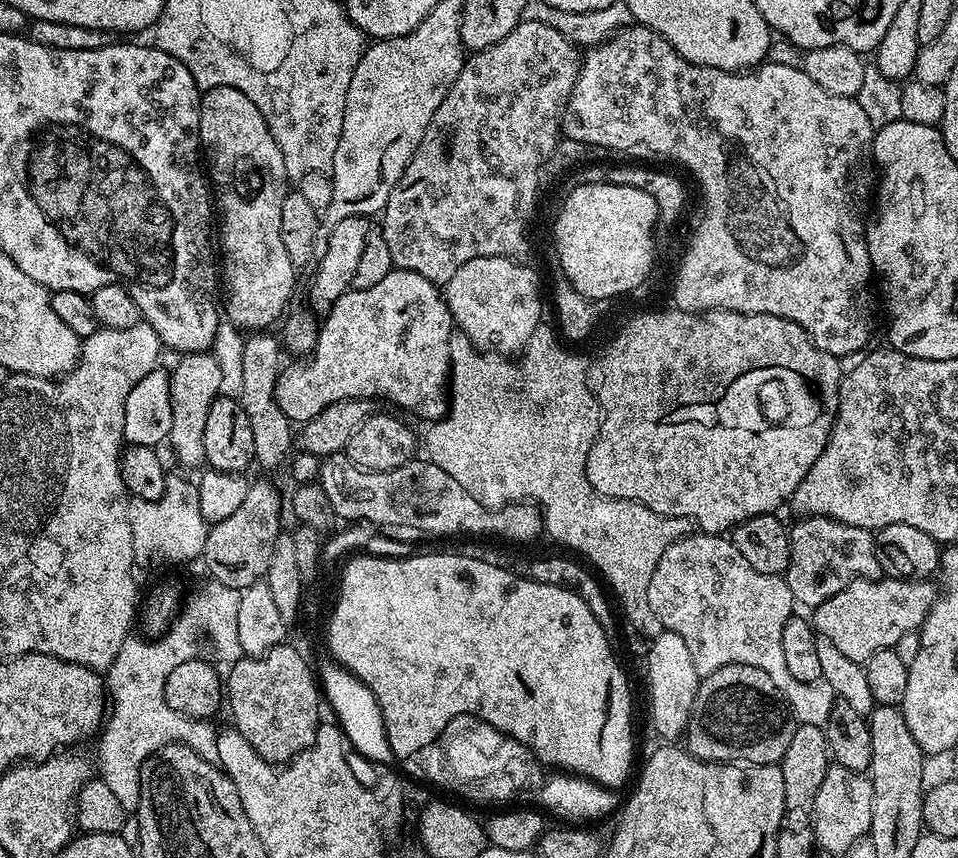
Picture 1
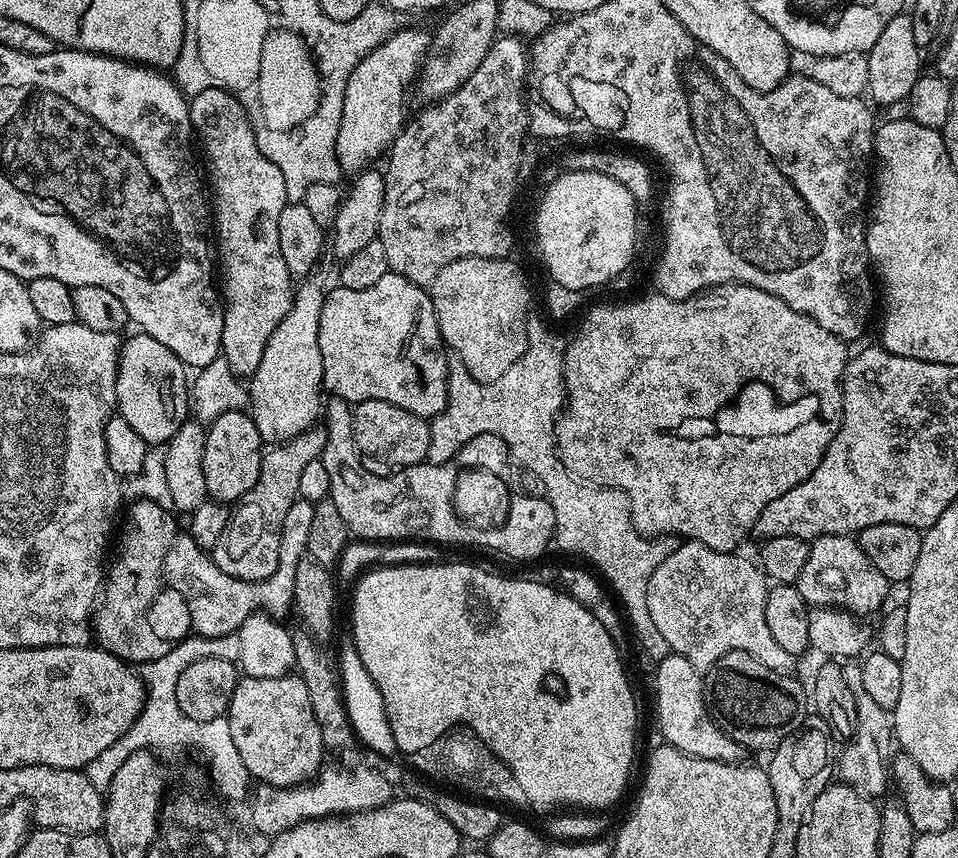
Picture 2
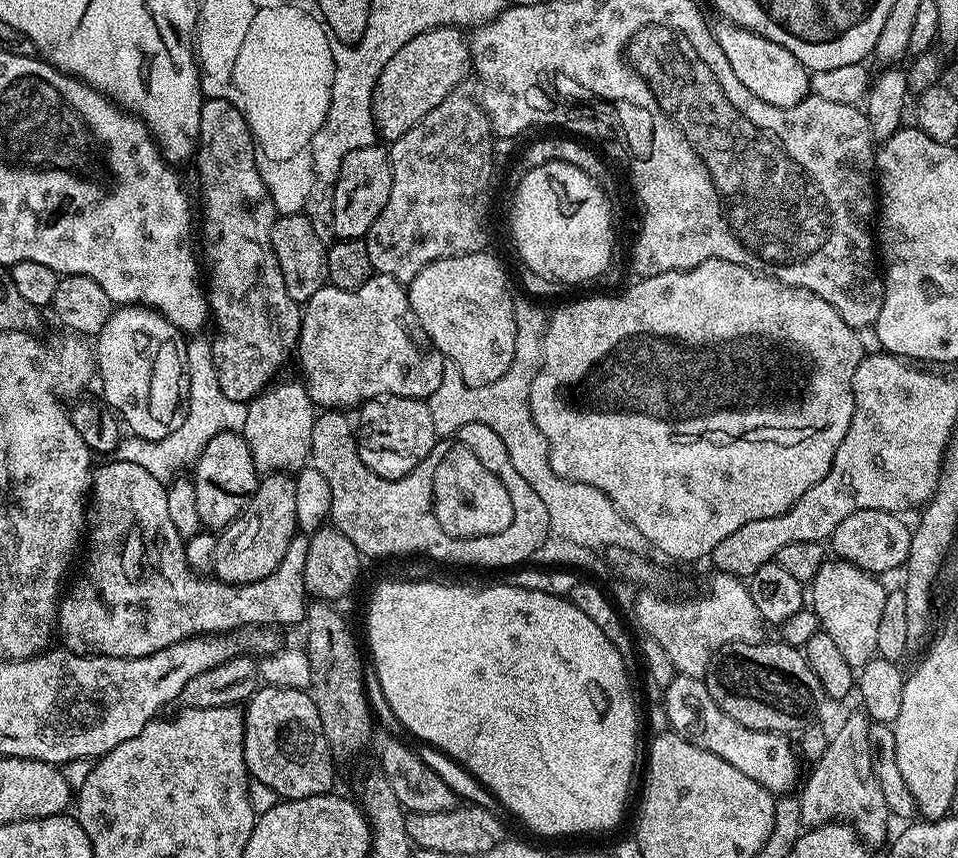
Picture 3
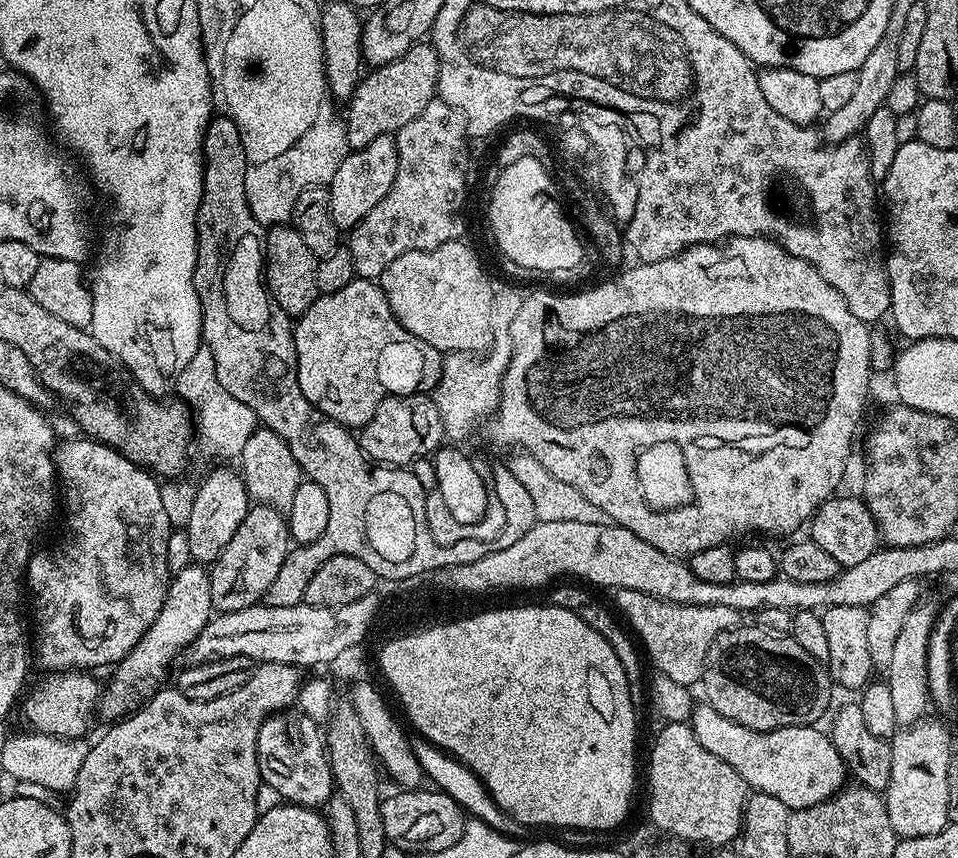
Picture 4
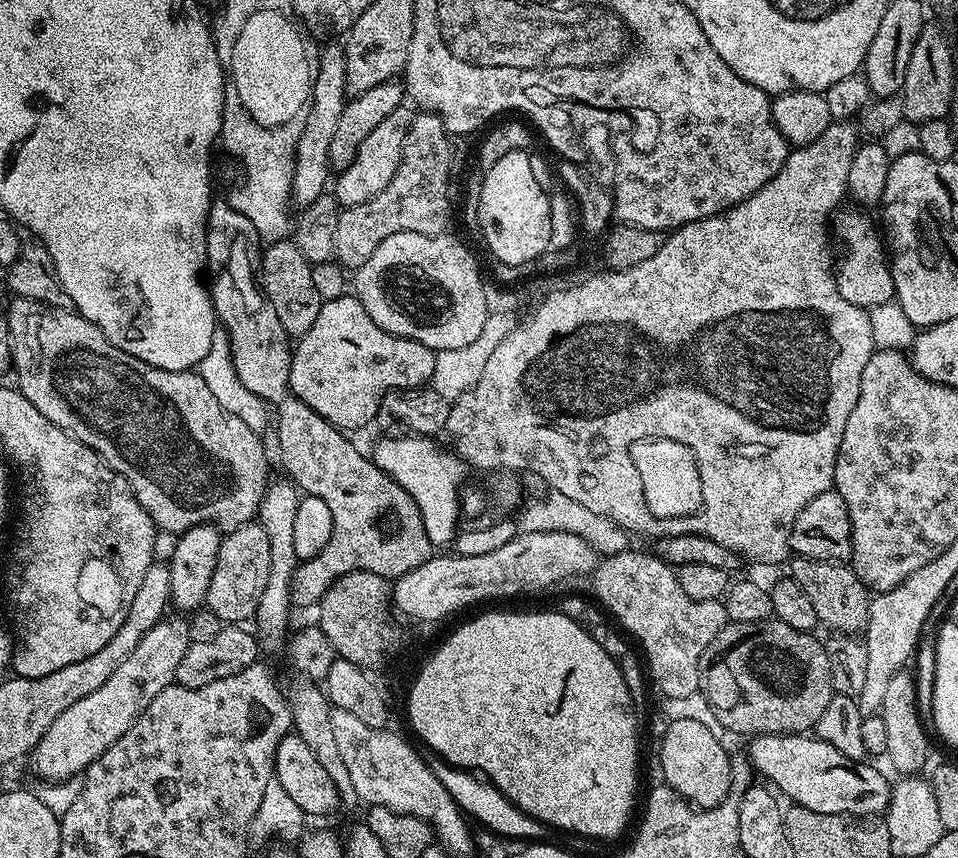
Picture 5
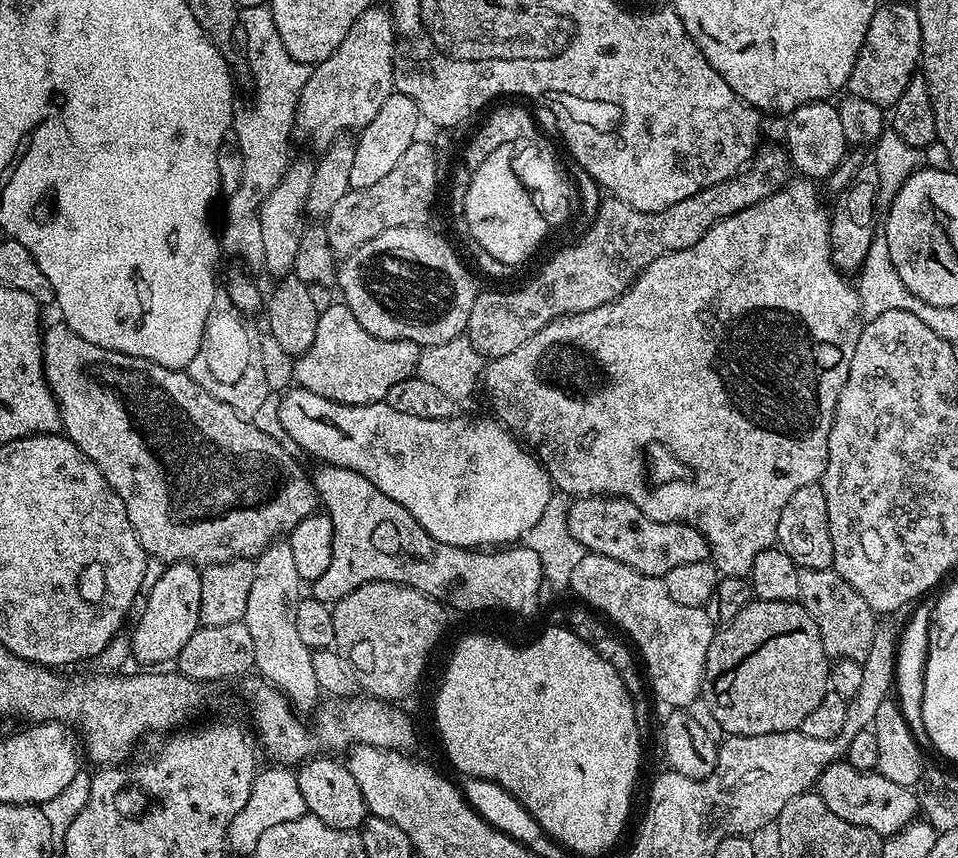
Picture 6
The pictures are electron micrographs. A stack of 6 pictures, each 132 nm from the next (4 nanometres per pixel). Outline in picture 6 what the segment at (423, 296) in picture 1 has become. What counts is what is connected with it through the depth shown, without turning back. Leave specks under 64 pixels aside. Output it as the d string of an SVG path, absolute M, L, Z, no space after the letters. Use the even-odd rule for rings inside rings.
M334 302L328 310L320 313L318 334L314 334L314 346L310 346L310 350L306 350L306 354L302 354L295 361L295 383L314 394L322 394L322 398L330 398L335 404L379 404L387 397L394 382L402 382L415 373L421 351L421 345L409 340L383 340L374 338L374 334L366 334L348 305Z

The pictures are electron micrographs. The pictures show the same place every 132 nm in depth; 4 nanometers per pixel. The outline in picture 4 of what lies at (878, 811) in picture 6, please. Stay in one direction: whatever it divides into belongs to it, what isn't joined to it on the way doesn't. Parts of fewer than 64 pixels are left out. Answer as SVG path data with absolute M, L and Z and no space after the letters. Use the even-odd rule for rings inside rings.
M706 702L697 703L693 707L690 723L698 742L702 742L702 746L706 746L706 750L710 750L714 758L722 758L722 762L734 766L734 770L738 770L738 774L747 782L749 789L778 798L778 802L782 802L790 810L821 804L823 800L835 796L845 787L846 769L842 758L832 744L831 735L824 733L823 736L818 730L819 727L790 726L789 728L775 728L773 732L755 732L718 714L718 710L714 710L714 706Z

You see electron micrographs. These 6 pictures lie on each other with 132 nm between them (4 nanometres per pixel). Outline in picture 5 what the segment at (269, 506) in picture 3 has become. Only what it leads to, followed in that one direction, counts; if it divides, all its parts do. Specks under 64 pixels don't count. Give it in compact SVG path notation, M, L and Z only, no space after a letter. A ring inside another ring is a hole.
M259 522L238 526L221 539L218 566L214 566L214 578L210 578L206 608L228 626L240 626L251 621L256 615L258 598L262 598L262 590L266 590L269 575L270 543L266 530Z

